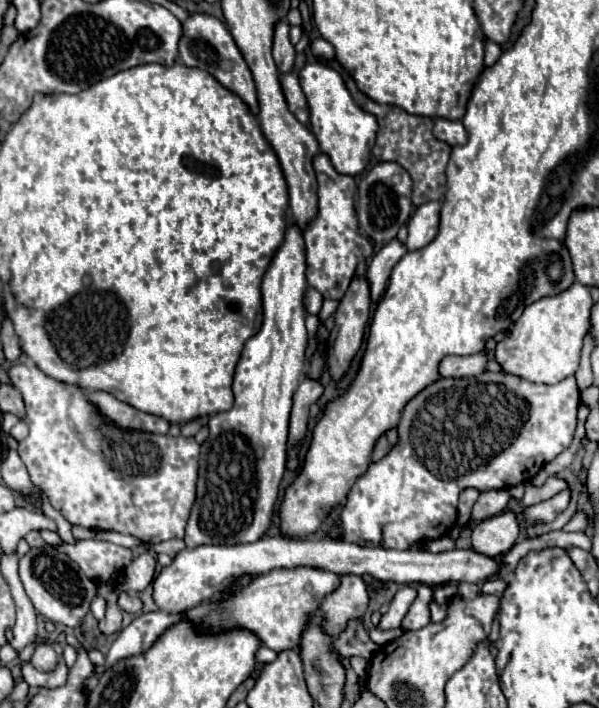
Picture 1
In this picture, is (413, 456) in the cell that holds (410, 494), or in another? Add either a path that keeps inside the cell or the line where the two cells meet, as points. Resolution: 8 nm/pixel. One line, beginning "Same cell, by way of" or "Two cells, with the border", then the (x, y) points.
Same cell, by way of (407, 490), (416, 480)

